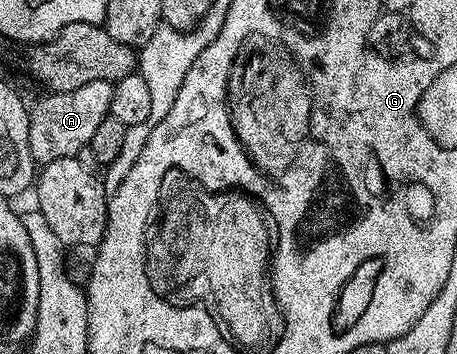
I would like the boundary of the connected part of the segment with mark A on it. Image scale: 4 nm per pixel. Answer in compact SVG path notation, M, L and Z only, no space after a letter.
M109 80L85 82L85 86L77 86L77 90L68 92L51 92L44 100L39 100L30 109L29 150L36 165L42 166L57 158L78 157L79 151L86 149L91 143L97 126L111 111L114 83Z

